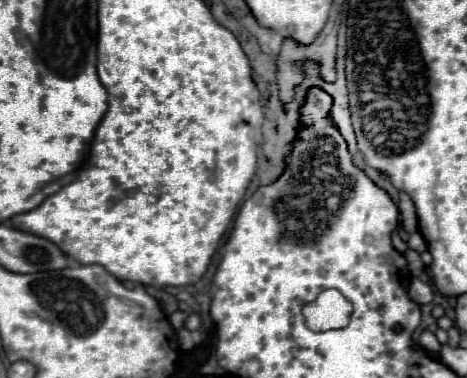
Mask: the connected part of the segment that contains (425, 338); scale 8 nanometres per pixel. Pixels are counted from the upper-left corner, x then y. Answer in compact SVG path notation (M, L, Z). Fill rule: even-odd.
M423 331L423 333L421 333L419 343L421 343L421 347L427 349L427 351L441 351L441 343L439 343L437 337L435 337L433 333L429 333L429 331Z

